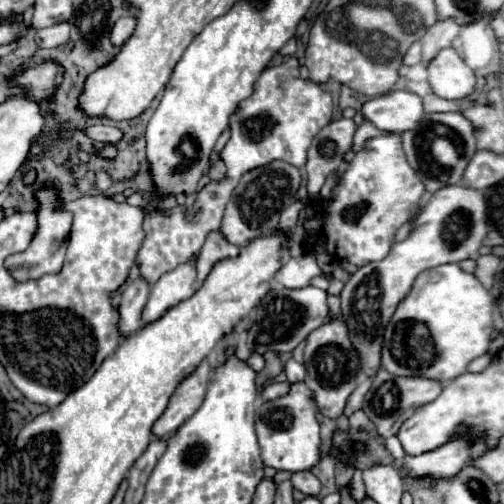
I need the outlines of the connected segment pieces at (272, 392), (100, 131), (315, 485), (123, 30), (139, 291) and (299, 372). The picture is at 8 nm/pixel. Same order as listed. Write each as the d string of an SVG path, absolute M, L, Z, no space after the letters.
M284 381L284 383L272 383L272 385L266 385L264 387L262 399L264 401L272 401L272 399L278 399L278 397L284 397L288 391L290 391L288 381Z
M90 125L84 129L84 133L100 143L116 143L122 137L122 131L112 127L112 125Z
M298 471L298 473L292 473L290 477L294 489L302 491L304 495L312 495L316 497L320 493L320 481L316 475L312 475L310 471Z
M132 15L120 17L116 21L116 25L112 27L112 33L110 33L112 43L114 45L124 45L130 39L130 35L134 33L134 27L136 27L136 17L132 17Z
M136 277L124 291L120 299L120 331L122 335L138 331L140 325L140 309L148 299L150 285L144 277Z
M290 359L286 363L286 377L290 383L298 383L298 381L304 381L304 367L300 363L296 363L294 359Z

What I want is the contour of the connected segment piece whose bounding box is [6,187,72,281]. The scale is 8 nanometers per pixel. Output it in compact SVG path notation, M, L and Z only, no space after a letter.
M44 187L36 193L38 199L38 231L34 241L30 243L30 247L24 253L16 253L12 257L6 259L6 269L12 273L12 277L26 281L26 279L38 279L46 273L60 273L62 263L64 263L64 253L56 253L60 247L64 247L68 243L68 235L70 235L70 225L72 225L72 215L68 211L62 211L60 199L56 195L56 191L52 187Z

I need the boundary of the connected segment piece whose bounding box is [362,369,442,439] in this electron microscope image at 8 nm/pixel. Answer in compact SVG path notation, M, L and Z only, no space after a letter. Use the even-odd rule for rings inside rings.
M380 369L378 375L372 379L372 387L366 393L364 399L364 413L368 415L368 419L376 425L378 433L386 439L398 433L404 415L406 419L420 407L426 405L430 401L434 401L442 391L442 383L434 381L434 379L426 379L426 377L396 377L392 373L388 373L386 369Z

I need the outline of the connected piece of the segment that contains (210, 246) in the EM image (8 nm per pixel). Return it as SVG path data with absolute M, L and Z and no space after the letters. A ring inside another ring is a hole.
M212 231L202 249L200 249L200 255L198 255L198 287L204 283L204 279L208 277L208 273L212 271L212 267L222 261L222 259L228 259L228 257L236 257L240 253L240 249L228 241L224 241L224 237L220 237L218 231Z

